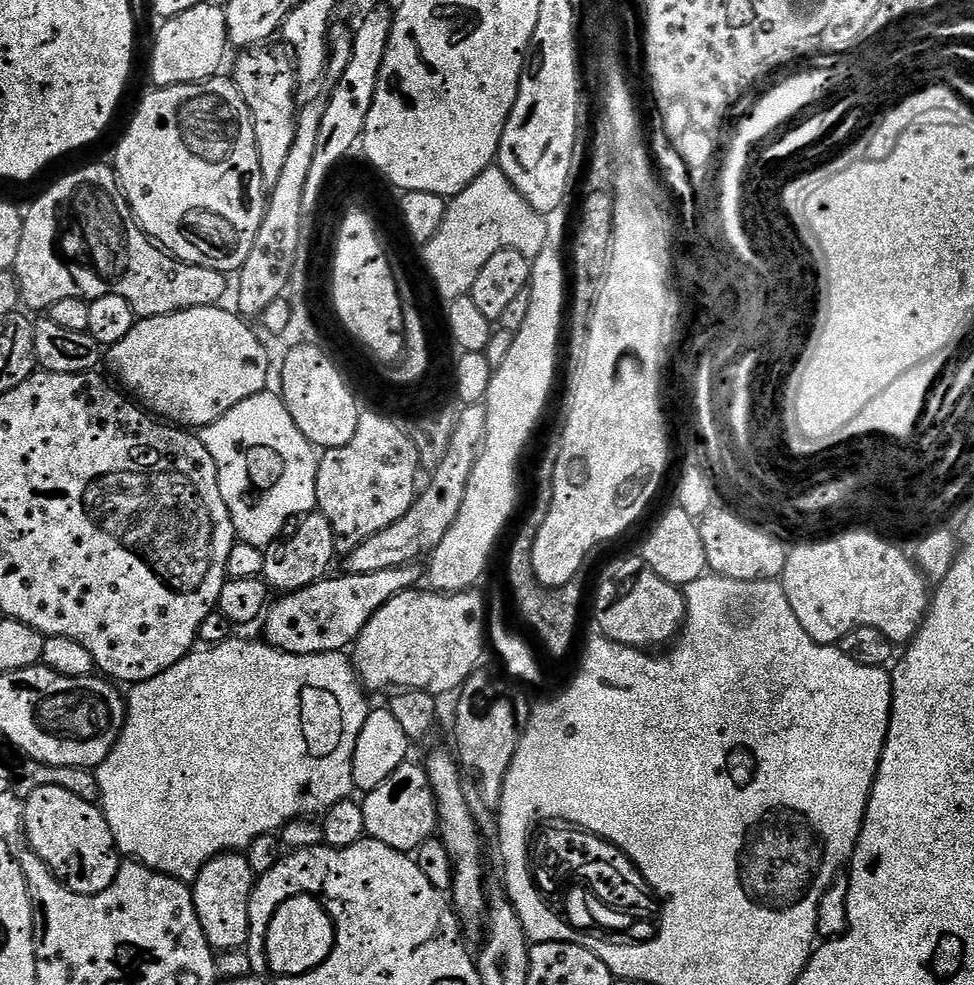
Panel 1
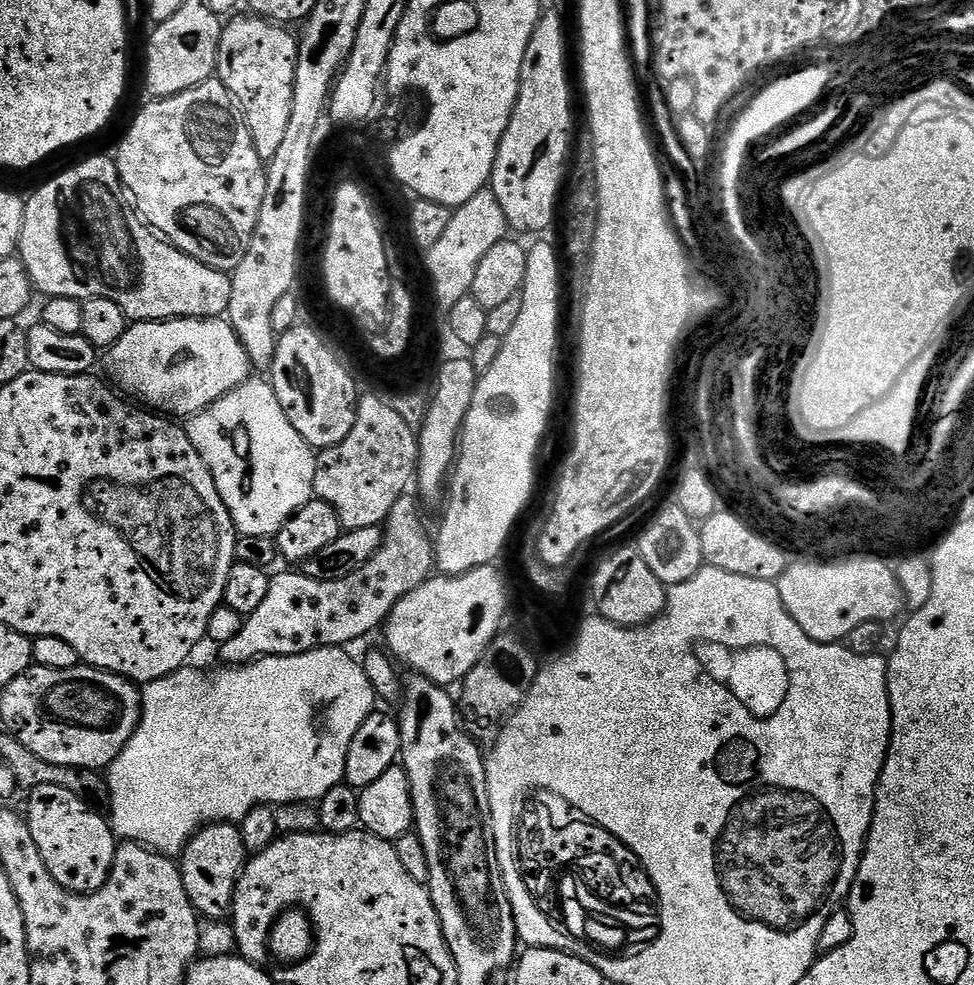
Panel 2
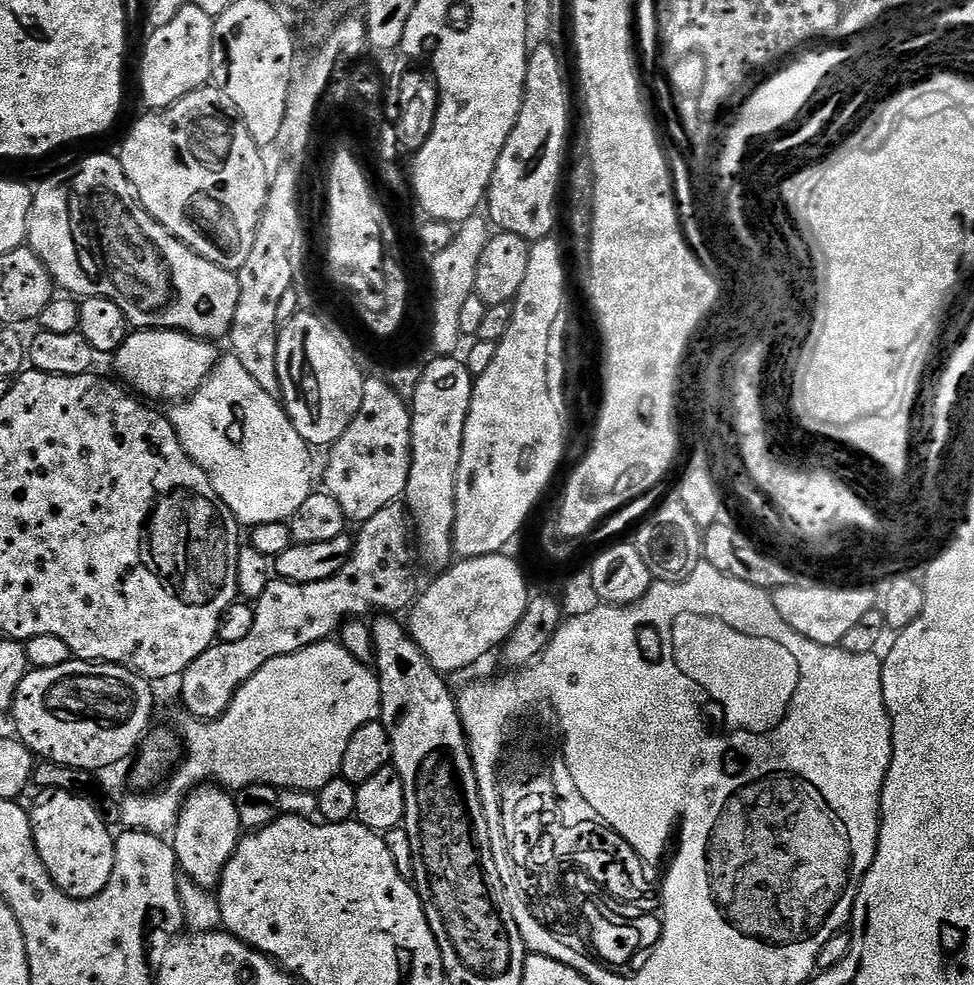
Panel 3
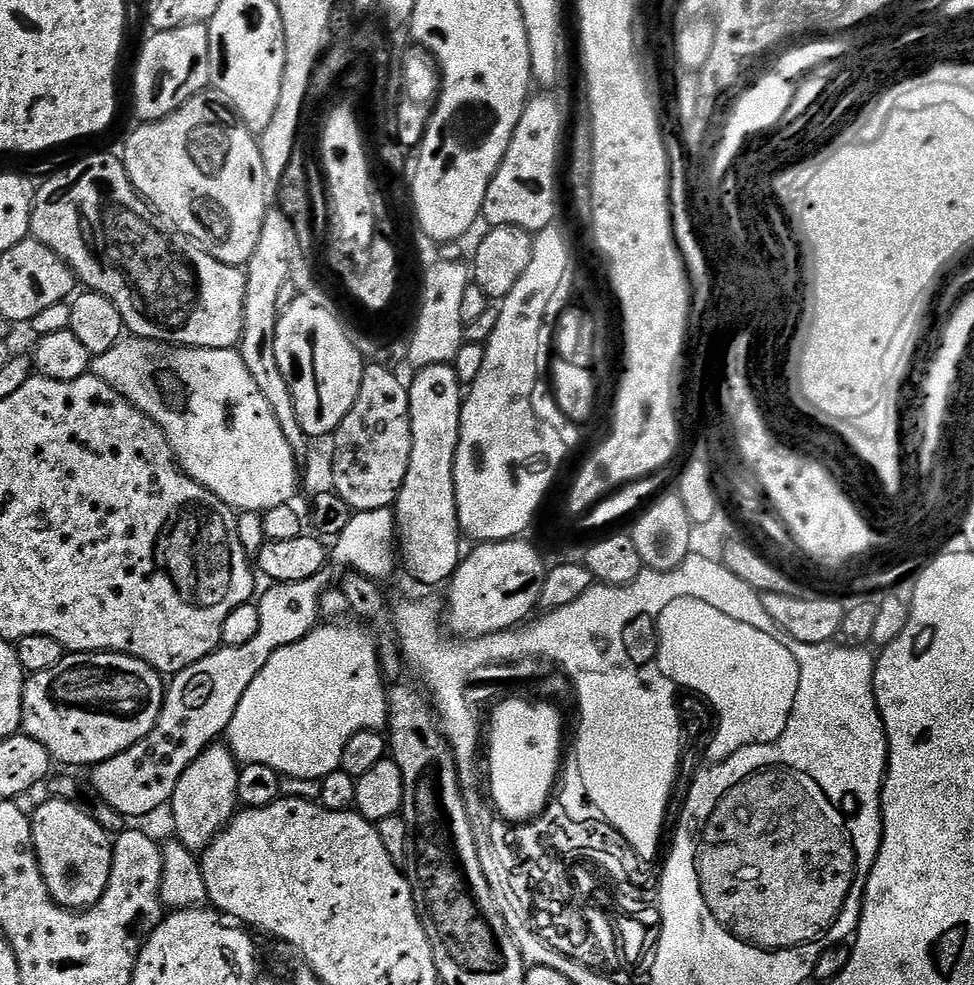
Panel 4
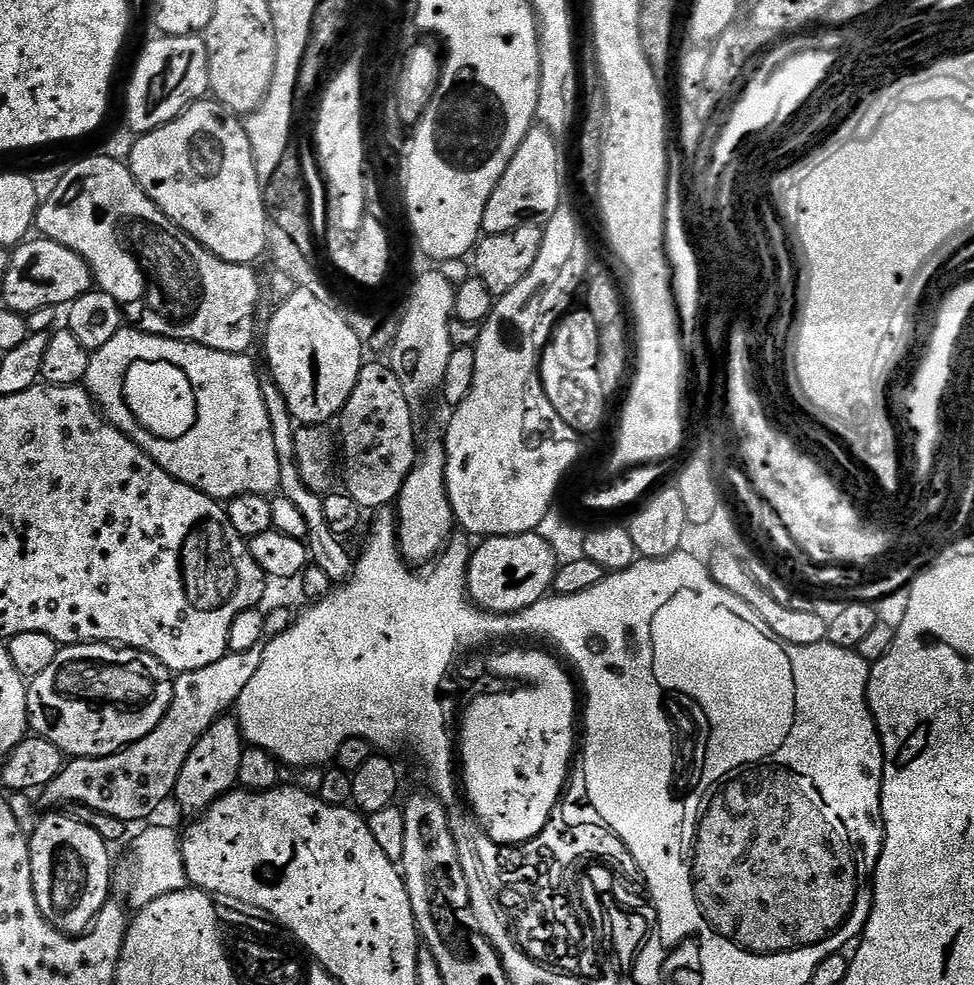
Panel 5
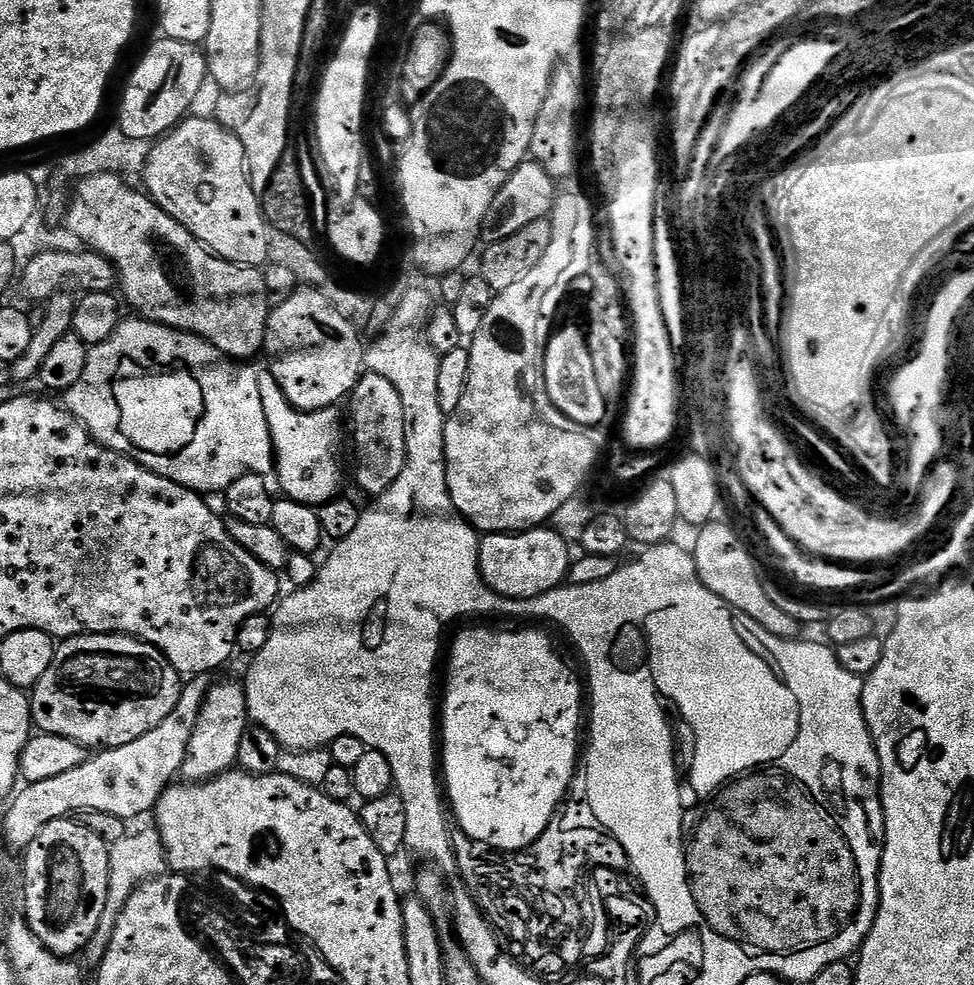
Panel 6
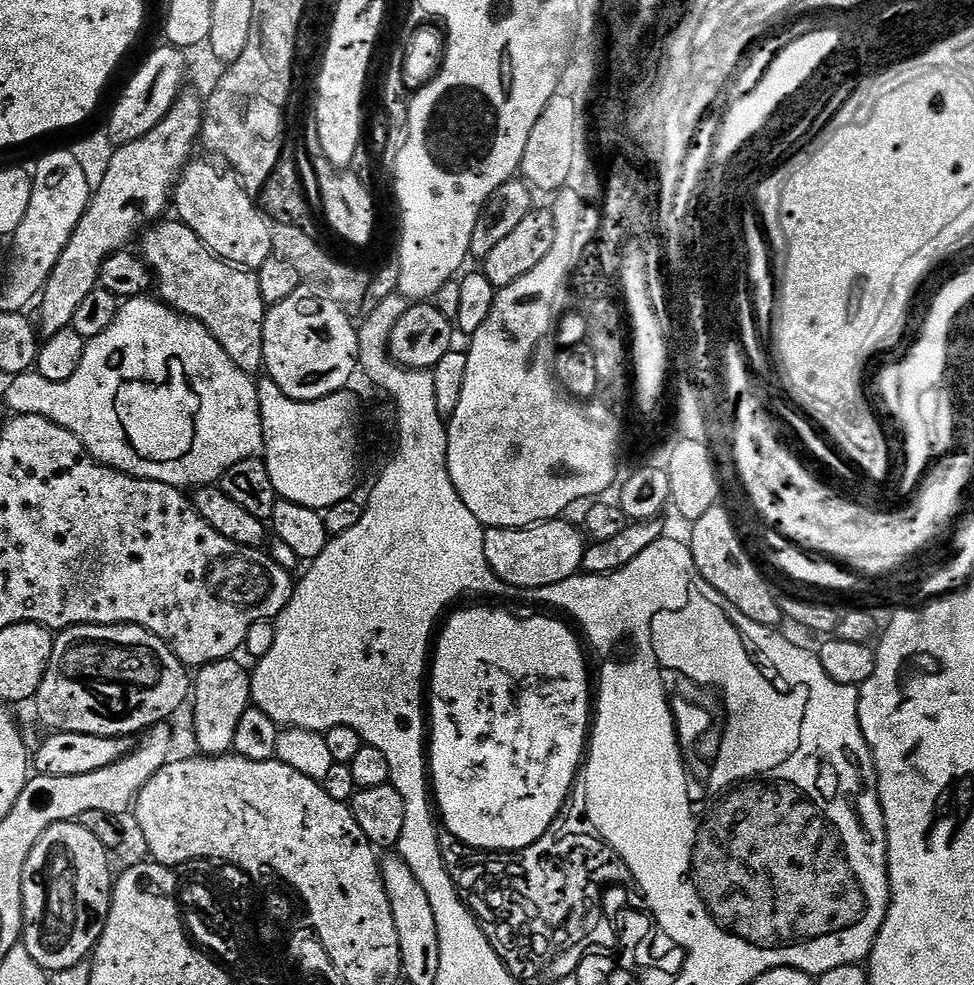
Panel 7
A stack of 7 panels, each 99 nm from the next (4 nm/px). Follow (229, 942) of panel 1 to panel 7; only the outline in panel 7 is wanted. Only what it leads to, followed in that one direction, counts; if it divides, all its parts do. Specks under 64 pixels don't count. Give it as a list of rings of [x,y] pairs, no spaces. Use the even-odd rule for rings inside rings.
[[[239,659],[215,660],[204,665],[195,673],[194,683],[190,688],[190,708],[192,704],[192,732],[196,735],[196,744],[205,756],[223,756],[232,752],[234,730],[242,714],[252,704],[252,677],[249,669],[239,664]]]

